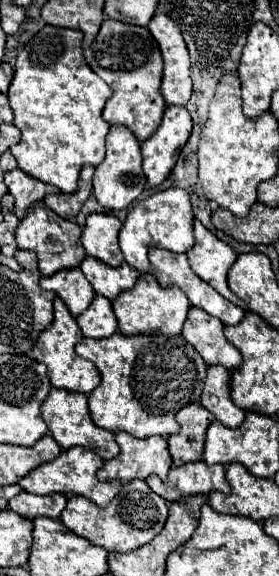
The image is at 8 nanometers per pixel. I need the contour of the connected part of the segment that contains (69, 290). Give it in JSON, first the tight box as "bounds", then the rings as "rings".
{"bounds":[39,268,95,316],"rings":[[[79,268],[55,272],[53,276],[41,278],[39,284],[41,288],[53,290],[57,296],[61,296],[73,316],[79,316],[83,310],[87,310],[87,306],[95,298],[93,286],[87,282]]]}

